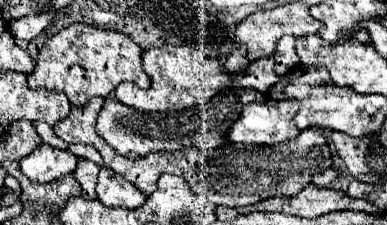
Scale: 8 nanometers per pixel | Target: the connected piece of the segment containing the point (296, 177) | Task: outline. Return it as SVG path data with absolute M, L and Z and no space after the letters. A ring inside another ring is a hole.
M92 97L90 105L86 109L74 107L72 113L54 125L54 133L66 141L66 143L86 143L96 147L102 153L104 163L124 179L128 179L132 185L136 185L144 195L152 195L156 191L158 177L164 173L186 177L186 183L190 191L206 195L214 205L226 205L226 207L244 207L256 201L262 201L266 197L276 195L294 195L302 187L306 187L312 181L312 175L322 173L324 169L332 167L332 155L326 145L326 139L322 137L320 129L304 129L300 135L288 143L282 145L242 145L242 143L230 143L218 149L200 149L200 147L184 147L178 151L154 151L146 157L128 159L122 157L118 151L110 149L110 145L98 135L96 131L96 119L98 113L104 107L104 97Z

